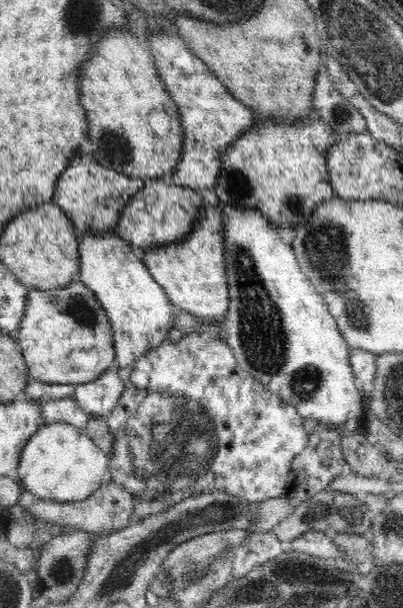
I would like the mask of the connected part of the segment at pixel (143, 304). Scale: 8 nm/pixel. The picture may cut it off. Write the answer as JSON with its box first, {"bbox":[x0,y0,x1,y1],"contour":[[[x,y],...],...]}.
{"bbox":[78,228,176,369],"contour":[[[116,228],[114,230],[101,235],[84,233],[78,236],[79,280],[93,290],[108,315],[116,351],[115,362],[123,369],[166,341],[166,332],[171,329],[171,318],[176,309],[164,289],[152,278],[139,252],[116,232]]]}

